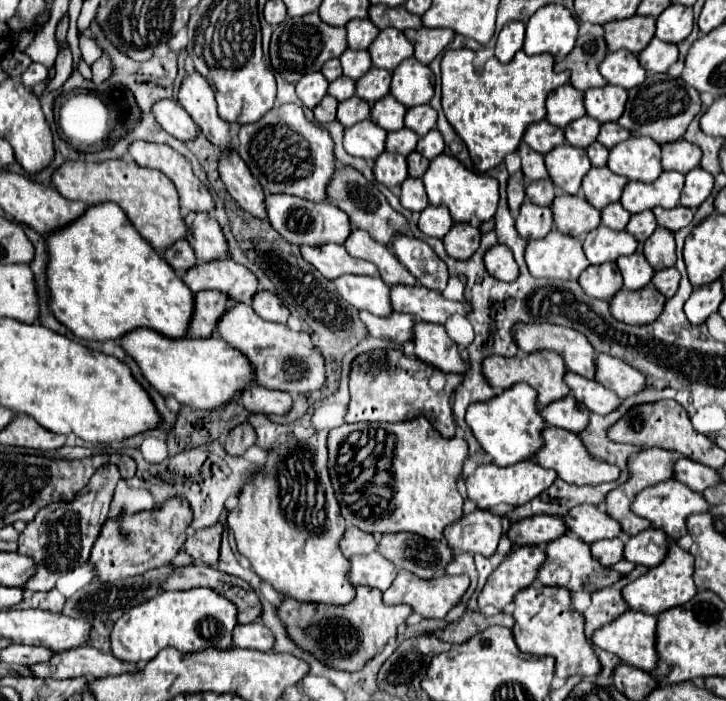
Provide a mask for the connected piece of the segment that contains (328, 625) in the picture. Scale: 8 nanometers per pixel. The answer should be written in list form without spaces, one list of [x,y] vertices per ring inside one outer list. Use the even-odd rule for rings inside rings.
[[[366,586],[356,588],[356,598],[346,608],[314,608],[314,604],[298,604],[296,600],[286,600],[286,596],[282,600],[278,616],[286,624],[290,638],[324,664],[342,670],[362,668],[370,656],[374,656],[390,638],[396,636],[398,626],[406,624],[406,618],[412,614],[412,608],[406,604],[386,606],[382,602],[382,592]]]

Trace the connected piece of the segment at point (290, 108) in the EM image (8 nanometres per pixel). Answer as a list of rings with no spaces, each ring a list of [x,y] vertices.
[[[280,104],[262,120],[238,132],[238,154],[268,194],[290,194],[310,202],[326,202],[326,188],[336,170],[334,142],[322,126],[310,122],[296,104]]]

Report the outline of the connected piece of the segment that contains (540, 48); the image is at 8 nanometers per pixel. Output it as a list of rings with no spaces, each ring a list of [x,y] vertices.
[[[548,4],[540,8],[526,24],[524,46],[528,54],[552,54],[554,58],[564,58],[576,44],[578,22],[570,10],[560,4]]]

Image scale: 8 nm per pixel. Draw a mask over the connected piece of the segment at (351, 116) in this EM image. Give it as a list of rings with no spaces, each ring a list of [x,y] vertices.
[[[352,96],[352,98],[348,98],[348,100],[344,100],[344,102],[338,104],[336,120],[342,126],[346,126],[346,128],[354,126],[356,122],[362,122],[368,116],[370,116],[370,106],[368,106],[368,102],[364,102],[358,96]]]

